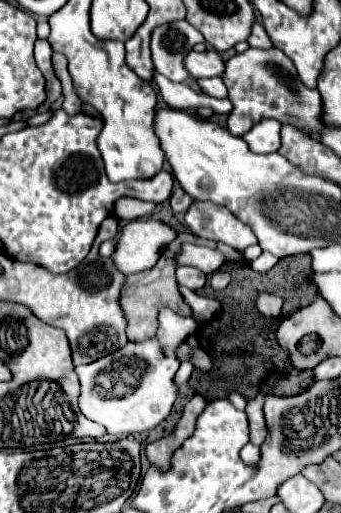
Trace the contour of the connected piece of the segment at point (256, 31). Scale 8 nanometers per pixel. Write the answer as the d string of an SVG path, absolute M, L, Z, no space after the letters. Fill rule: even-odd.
M259 21L253 25L253 31L251 31L251 37L247 39L247 43L249 43L249 47L257 47L257 49L271 49L273 47L269 35L265 33L265 29Z

